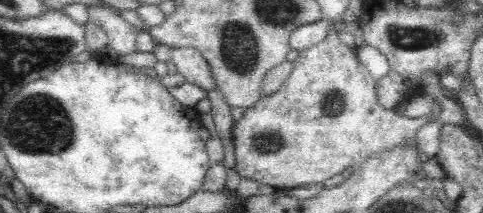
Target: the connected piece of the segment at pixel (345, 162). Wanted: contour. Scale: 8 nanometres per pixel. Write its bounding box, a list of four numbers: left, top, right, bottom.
[232,22,432,190]

